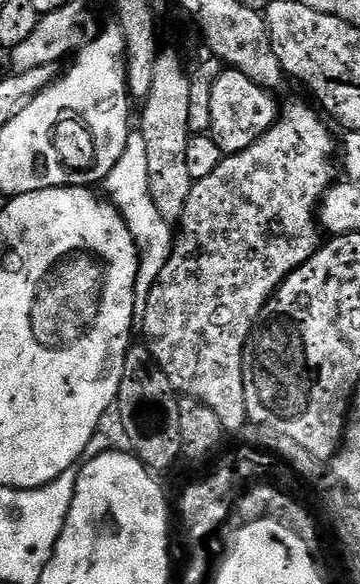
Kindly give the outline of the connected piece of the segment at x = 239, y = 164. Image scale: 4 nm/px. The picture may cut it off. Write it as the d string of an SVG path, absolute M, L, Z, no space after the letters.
M290 102L287 106L285 103L281 107L278 121L267 134L260 136L260 140L256 140L256 144L244 148L238 154L223 157L220 168L216 168L212 176L204 176L204 180L194 183L192 192L188 196L188 204L184 204L182 221L176 226L176 237L170 248L168 264L164 264L164 272L160 272L152 292L144 299L146 311L143 314L141 311L140 314L140 334L142 330L143 336L146 337L142 337L144 345L150 350L154 362L163 370L165 376L168 376L168 380L172 382L179 395L189 396L208 404L208 408L212 408L212 412L220 416L220 424L226 432L242 430L248 426L248 404L244 400L242 353L246 347L246 341L249 340L258 319L262 316L262 309L269 302L270 297L278 291L278 285L293 270L304 265L317 252L320 245L320 237L318 238L320 222L316 215L322 205L322 197L336 182L336 177L334 178L336 142L334 146L334 138L330 135L329 128L326 127L327 119L313 105L311 106L306 102Z

